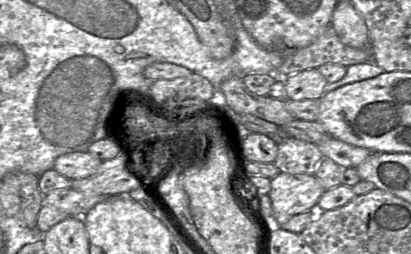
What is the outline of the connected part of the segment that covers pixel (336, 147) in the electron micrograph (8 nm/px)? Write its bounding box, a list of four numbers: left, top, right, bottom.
[316,137,381,168]

